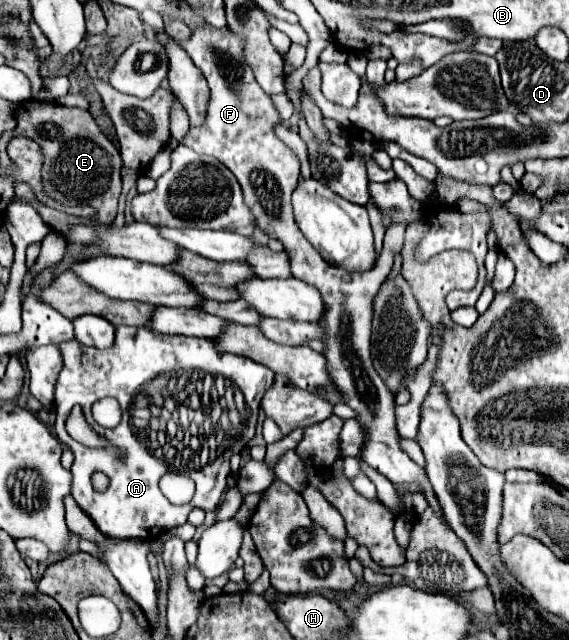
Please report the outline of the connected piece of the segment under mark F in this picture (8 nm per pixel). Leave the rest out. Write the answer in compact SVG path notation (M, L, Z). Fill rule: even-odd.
M210 24L194 28L188 42L188 56L202 70L210 86L210 104L206 124L202 128L190 128L184 144L196 150L198 154L212 154L226 168L232 170L244 192L244 204L250 208L254 222L270 238L276 238L284 244L284 250L290 258L290 272L294 278L318 288L324 314L320 326L324 330L324 358L326 370L330 374L336 390L342 390L344 402L356 412L356 420L364 430L362 460L384 474L392 484L414 482L426 484L426 500L432 508L438 508L434 492L430 492L430 482L422 470L410 460L410 456L400 448L400 436L396 430L394 416L394 394L378 376L370 358L370 332L372 332L372 314L374 314L374 296L378 294L382 282L386 280L392 268L394 252L400 252L406 224L390 224L386 234L388 242L380 254L378 266L366 272L348 272L340 266L328 264L320 252L308 244L306 236L294 222L290 196L300 178L300 160L298 156L276 136L276 126L282 122L272 98L262 92L254 80L252 68L244 58L244 40L240 34L232 32L228 26L214 28Z

